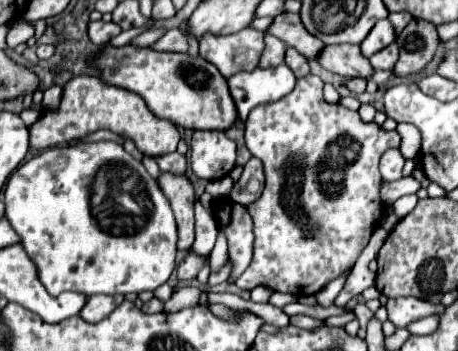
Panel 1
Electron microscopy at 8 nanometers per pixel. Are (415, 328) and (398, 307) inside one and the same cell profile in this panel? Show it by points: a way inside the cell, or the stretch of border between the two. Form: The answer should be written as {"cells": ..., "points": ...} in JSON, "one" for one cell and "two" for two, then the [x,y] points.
{"cells":"two","points":[[407,327],[409,326],[409,324],[411,324],[411,322],[419,321],[420,319],[426,318],[427,316],[436,313],[440,315]]}

